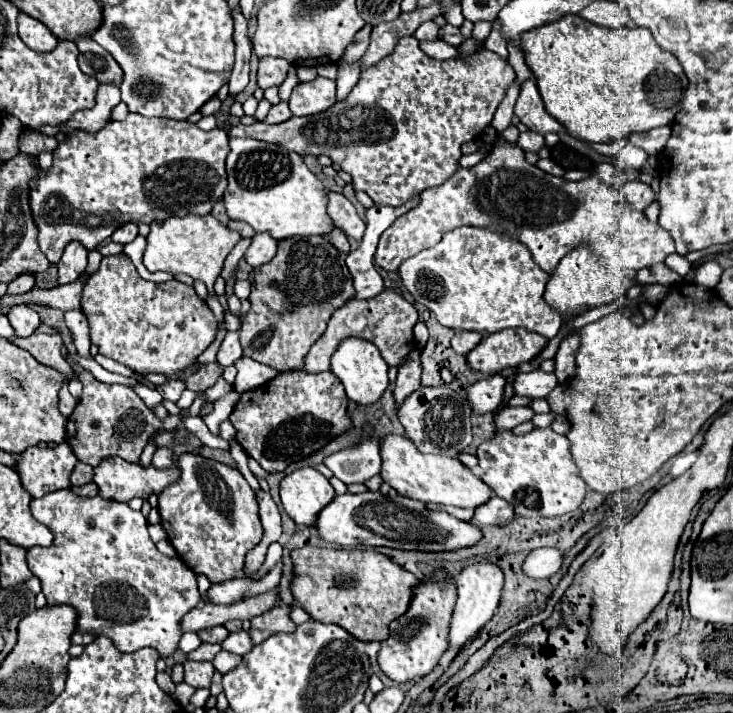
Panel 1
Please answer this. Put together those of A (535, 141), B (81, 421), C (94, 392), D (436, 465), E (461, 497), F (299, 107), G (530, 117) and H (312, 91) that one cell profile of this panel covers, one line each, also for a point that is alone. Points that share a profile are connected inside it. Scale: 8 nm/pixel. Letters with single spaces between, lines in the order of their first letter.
A
B C
D E
F H
G

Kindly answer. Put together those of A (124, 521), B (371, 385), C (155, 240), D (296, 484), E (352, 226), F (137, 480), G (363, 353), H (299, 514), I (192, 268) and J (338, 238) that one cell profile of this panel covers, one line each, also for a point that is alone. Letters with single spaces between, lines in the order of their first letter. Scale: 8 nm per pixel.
A
B G
C I
D H
E
F
J

